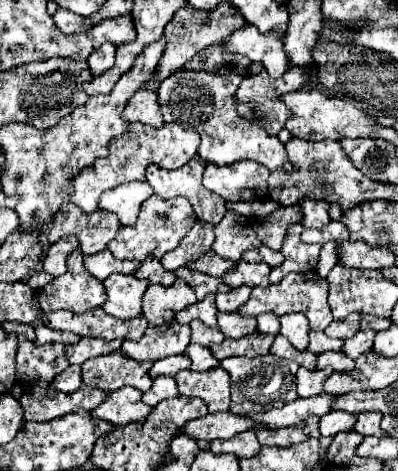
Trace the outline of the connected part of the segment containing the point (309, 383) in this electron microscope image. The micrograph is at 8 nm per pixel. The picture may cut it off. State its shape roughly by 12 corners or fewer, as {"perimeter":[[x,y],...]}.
{"perimeter":[[298,370],[298,394],[318,396],[332,374],[324,370]]}

